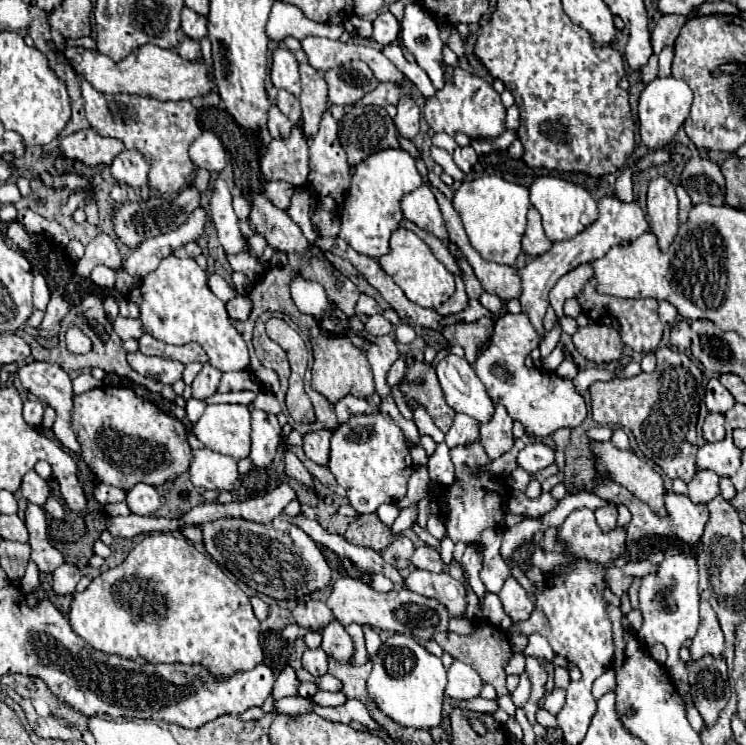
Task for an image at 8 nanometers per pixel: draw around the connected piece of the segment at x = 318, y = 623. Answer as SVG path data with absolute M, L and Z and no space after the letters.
M313 599L301 601L293 609L293 617L299 627L311 629L311 631L321 631L325 625L329 625L335 619L331 609L323 601L313 601Z

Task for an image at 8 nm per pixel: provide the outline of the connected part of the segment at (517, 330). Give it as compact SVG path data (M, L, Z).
M505 313L495 323L491 345L479 355L475 363L475 373L483 381L489 397L503 405L511 419L519 421L531 437L547 437L561 427L577 427L587 415L587 405L583 397L575 393L571 381L561 379L555 373L525 367L525 357L535 347L539 347L539 341L541 339L525 313Z

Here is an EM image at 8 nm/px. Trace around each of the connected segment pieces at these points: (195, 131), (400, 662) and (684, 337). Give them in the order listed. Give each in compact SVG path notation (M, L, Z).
M79 79L85 99L85 113L91 129L95 129L101 137L115 137L119 139L125 149L135 149L143 153L149 161L151 169L147 175L147 187L161 195L165 193L179 193L193 185L195 179L195 163L189 157L189 145L195 137L199 137L201 127L197 123L199 109L191 101L155 101L151 97L139 95L113 95L105 97L103 93L95 91L87 81Z
M411 635L389 637L373 659L373 671L367 681L367 693L375 705L395 723L413 729L433 729L441 723L443 691L447 673L441 659L427 653Z
M681 319L681 321L673 323L673 327L671 327L671 343L679 351L689 349L689 345L691 345L691 329L689 329L689 323L687 321Z

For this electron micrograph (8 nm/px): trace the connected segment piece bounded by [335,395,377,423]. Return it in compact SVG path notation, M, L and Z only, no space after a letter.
M347 395L335 403L335 415L339 423L345 423L351 415L359 415L359 413L377 413L377 409L371 407L365 399L353 395Z

